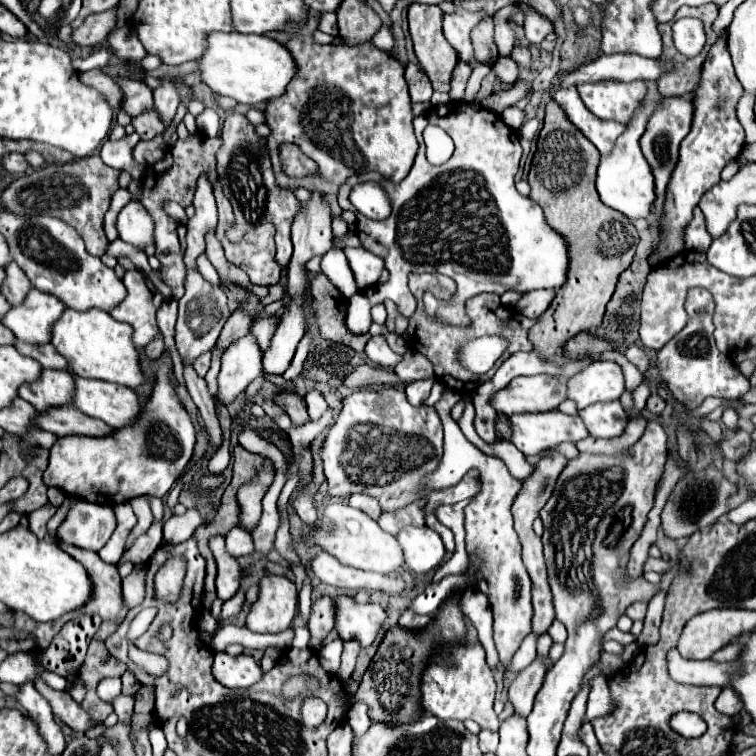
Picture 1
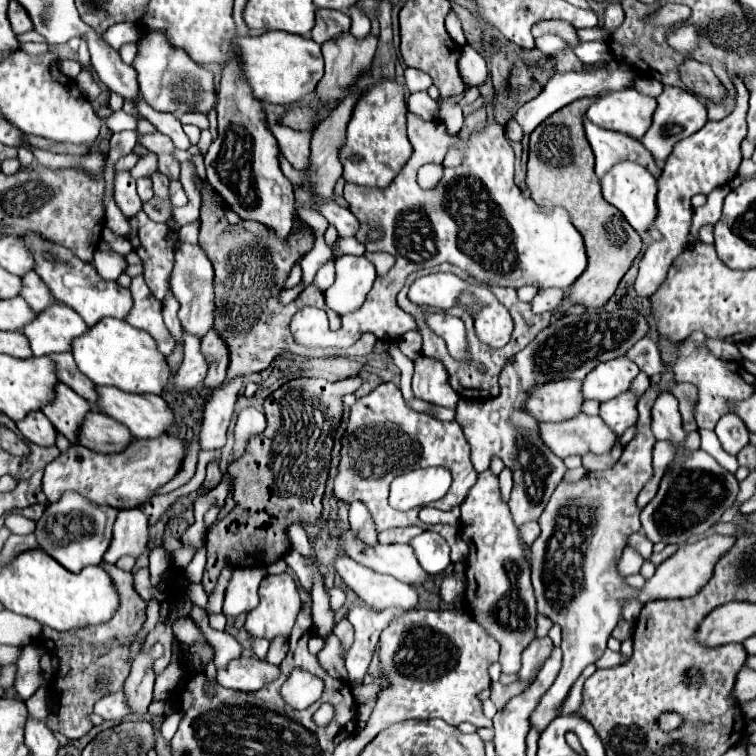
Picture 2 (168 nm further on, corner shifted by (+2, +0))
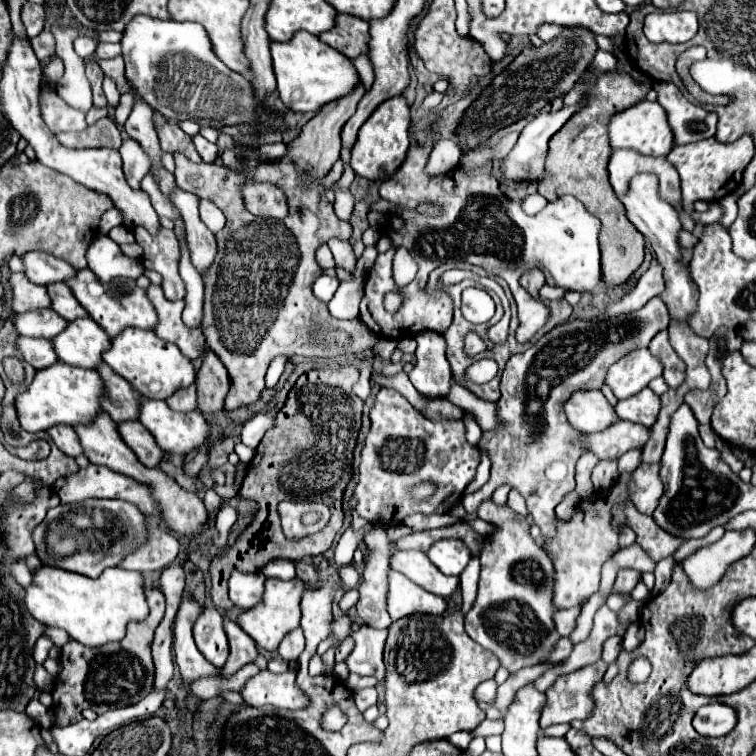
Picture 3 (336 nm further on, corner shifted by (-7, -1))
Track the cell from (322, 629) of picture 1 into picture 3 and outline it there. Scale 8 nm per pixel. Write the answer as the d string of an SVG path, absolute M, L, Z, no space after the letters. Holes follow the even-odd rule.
M349 589L343 597L341 597L341 601L339 601L339 607L341 607L341 611L343 613L347 613L355 603L357 603L357 599L359 599L359 593L357 593L357 589Z

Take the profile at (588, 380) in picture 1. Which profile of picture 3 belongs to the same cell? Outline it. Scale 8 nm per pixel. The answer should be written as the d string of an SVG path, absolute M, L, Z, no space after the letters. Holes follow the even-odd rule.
M637 349L621 357L609 369L607 385L613 389L617 399L627 399L629 395L635 395L641 389L645 389L651 379L661 375L663 375L661 361L653 357L647 349Z

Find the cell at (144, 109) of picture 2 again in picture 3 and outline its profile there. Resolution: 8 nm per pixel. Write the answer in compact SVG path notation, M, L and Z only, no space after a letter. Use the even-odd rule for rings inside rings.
M195 135L195 137L193 137L193 143L195 143L197 153L201 155L201 159L203 159L205 163L215 163L215 159L219 157L219 149L217 149L217 145L205 141L201 135Z

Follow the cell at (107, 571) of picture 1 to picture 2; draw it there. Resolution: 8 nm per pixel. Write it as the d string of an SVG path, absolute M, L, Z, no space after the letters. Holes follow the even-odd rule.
M102 562L100 566L108 572L116 586L116 592L120 594L120 606L116 614L100 626L70 630L66 634L44 626L42 634L34 640L38 646L44 646L44 650L50 650L58 656L62 656L64 652L64 666L56 670L54 680L50 682L54 708L48 716L48 726L52 732L60 732L70 740L82 738L94 726L90 714L98 698L108 692L122 690L122 684L130 672L130 644L146 620L146 602L134 592L132 574L116 568L114 564Z

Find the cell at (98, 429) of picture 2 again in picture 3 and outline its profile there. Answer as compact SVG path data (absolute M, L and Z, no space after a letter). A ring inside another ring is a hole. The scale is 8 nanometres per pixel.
M139 421L119 423L119 433L145 467L157 467L161 463L163 451L157 447L153 435Z

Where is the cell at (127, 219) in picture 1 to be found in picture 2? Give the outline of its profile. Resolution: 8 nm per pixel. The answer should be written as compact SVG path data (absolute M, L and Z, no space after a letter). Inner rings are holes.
M128 172L116 174L114 200L116 200L118 208L122 210L124 218L128 218L128 220L142 210L142 200L136 194L136 180L132 180L132 176Z

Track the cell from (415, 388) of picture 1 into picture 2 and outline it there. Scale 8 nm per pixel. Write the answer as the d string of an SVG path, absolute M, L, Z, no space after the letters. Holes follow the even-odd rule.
M422 354L414 360L412 392L420 400L448 408L456 408L456 402L460 400L460 396L448 384L448 374L444 366L438 360Z

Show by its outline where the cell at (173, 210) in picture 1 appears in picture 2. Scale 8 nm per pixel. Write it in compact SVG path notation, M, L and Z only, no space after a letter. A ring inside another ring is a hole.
M152 198L148 202L144 202L144 208L142 208L153 221L164 223L170 216L172 216L172 204L170 200L162 200L162 198Z

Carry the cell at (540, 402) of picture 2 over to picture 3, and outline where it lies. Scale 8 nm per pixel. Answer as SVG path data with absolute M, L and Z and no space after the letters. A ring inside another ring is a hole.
M579 391L565 403L569 423L585 433L597 433L619 421L613 405L601 391Z

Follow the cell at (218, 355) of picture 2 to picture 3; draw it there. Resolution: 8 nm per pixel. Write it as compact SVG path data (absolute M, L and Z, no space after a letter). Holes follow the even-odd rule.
M207 349L203 365L197 373L197 409L201 413L215 413L223 409L225 395L229 391L229 375L219 357Z

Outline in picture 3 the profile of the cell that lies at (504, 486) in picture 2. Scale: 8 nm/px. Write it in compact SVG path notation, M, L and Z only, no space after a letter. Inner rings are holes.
M511 491L511 493L509 493L509 501L507 501L507 505L509 505L515 513L519 513L519 515L529 515L529 511L527 511L527 507L525 507L525 499L523 499L517 491Z

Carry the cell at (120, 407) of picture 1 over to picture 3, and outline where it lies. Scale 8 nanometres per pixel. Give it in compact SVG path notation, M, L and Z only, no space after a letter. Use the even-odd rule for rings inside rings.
M143 399L139 421L169 455L187 455L203 447L209 439L209 425L199 411L177 413L165 401Z

